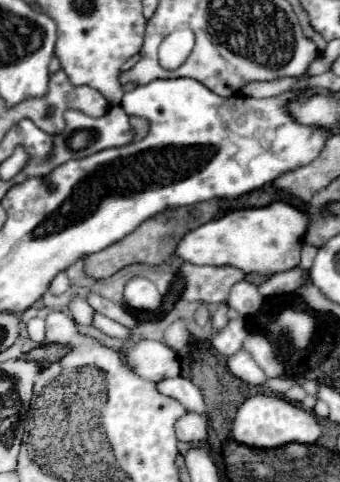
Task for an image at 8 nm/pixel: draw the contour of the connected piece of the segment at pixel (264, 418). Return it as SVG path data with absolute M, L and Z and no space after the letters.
M253 395L247 397L235 415L233 421L233 437L249 447L261 447L261 449L271 449L271 447L281 447L287 443L315 443L321 435L321 427L317 423L317 417L303 409L301 405L283 399L279 395Z

